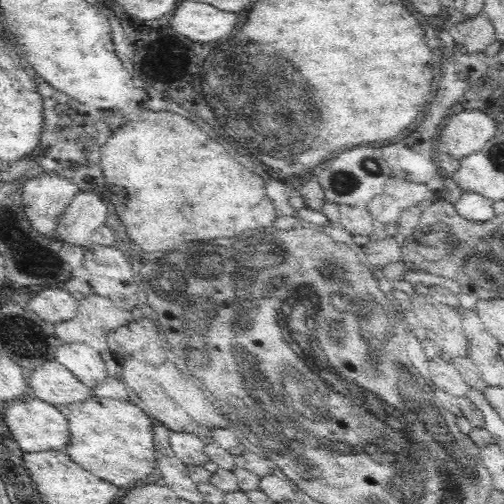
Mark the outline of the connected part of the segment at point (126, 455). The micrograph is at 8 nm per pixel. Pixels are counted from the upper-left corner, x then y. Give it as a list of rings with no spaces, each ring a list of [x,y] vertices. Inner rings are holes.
[[[94,398],[80,404],[67,404],[70,422],[70,444],[68,456],[90,470],[102,480],[114,486],[134,487],[138,480],[146,482],[146,477],[154,470],[154,438],[150,428],[150,416],[146,416],[138,406],[112,398]]]

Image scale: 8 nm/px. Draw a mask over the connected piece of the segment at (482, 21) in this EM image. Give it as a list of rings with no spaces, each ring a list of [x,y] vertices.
[[[480,12],[462,25],[449,23],[446,30],[452,36],[453,42],[461,44],[469,52],[483,52],[487,46],[497,40],[494,25],[485,12]]]

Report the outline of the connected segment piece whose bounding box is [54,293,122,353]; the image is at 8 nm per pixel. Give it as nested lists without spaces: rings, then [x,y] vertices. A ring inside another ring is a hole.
[[[96,293],[79,300],[77,309],[78,314],[74,318],[54,323],[56,336],[66,344],[84,343],[101,353],[106,353],[108,332],[112,328],[120,326],[120,322],[116,322],[116,312],[122,312],[122,309],[117,307],[110,299]]]

